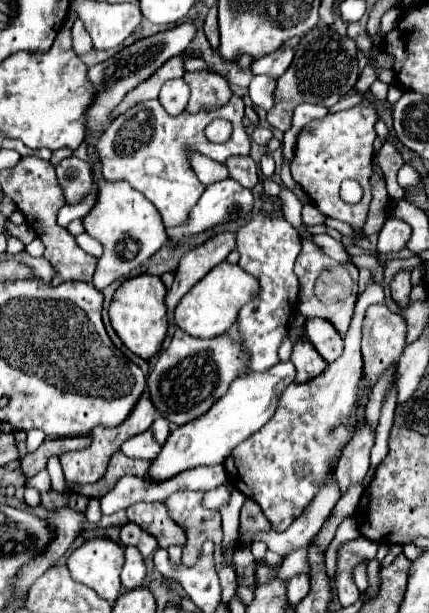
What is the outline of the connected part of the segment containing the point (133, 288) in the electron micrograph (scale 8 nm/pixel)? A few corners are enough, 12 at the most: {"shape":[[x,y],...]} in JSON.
{"shape":[[158,276],[124,280],[110,322],[124,346],[150,360],[168,332]]}

